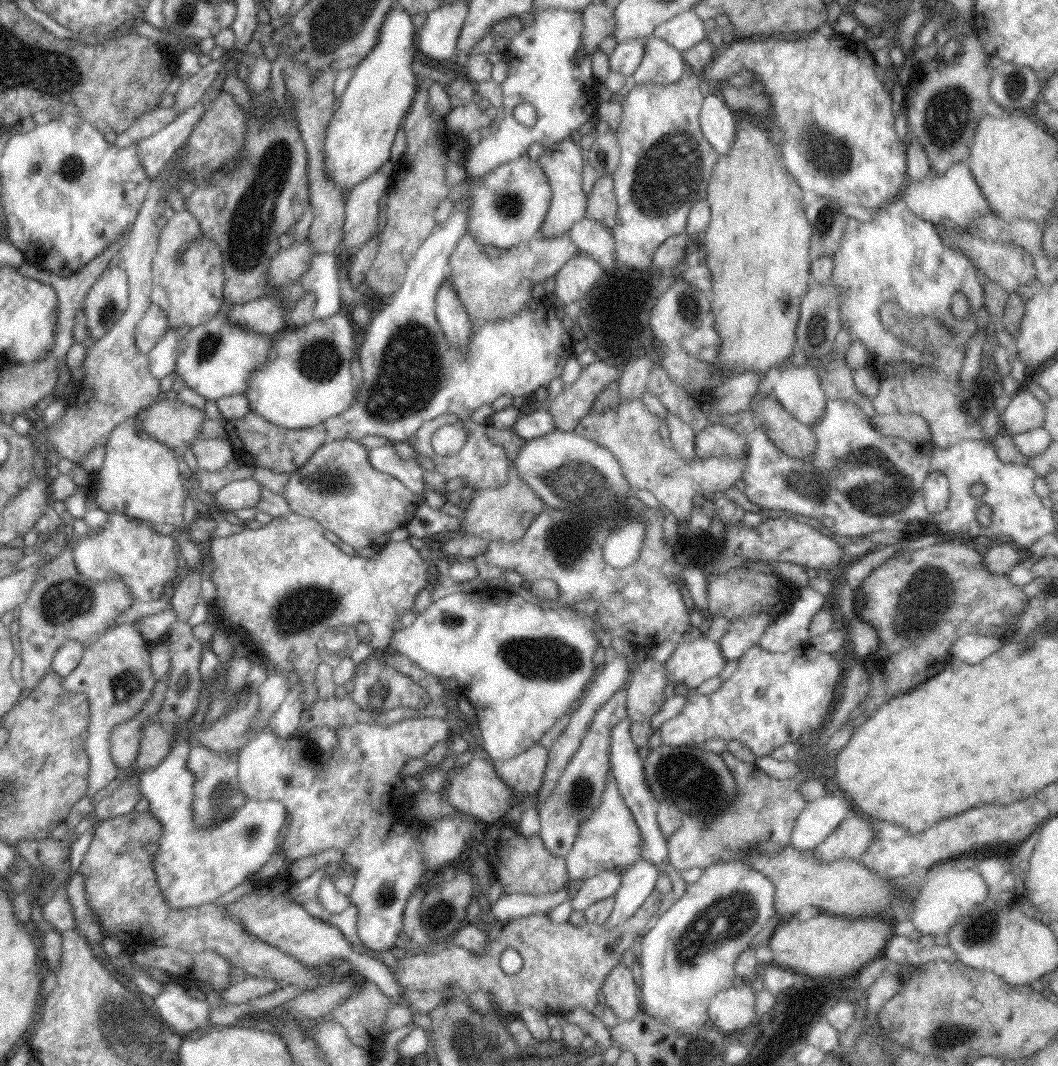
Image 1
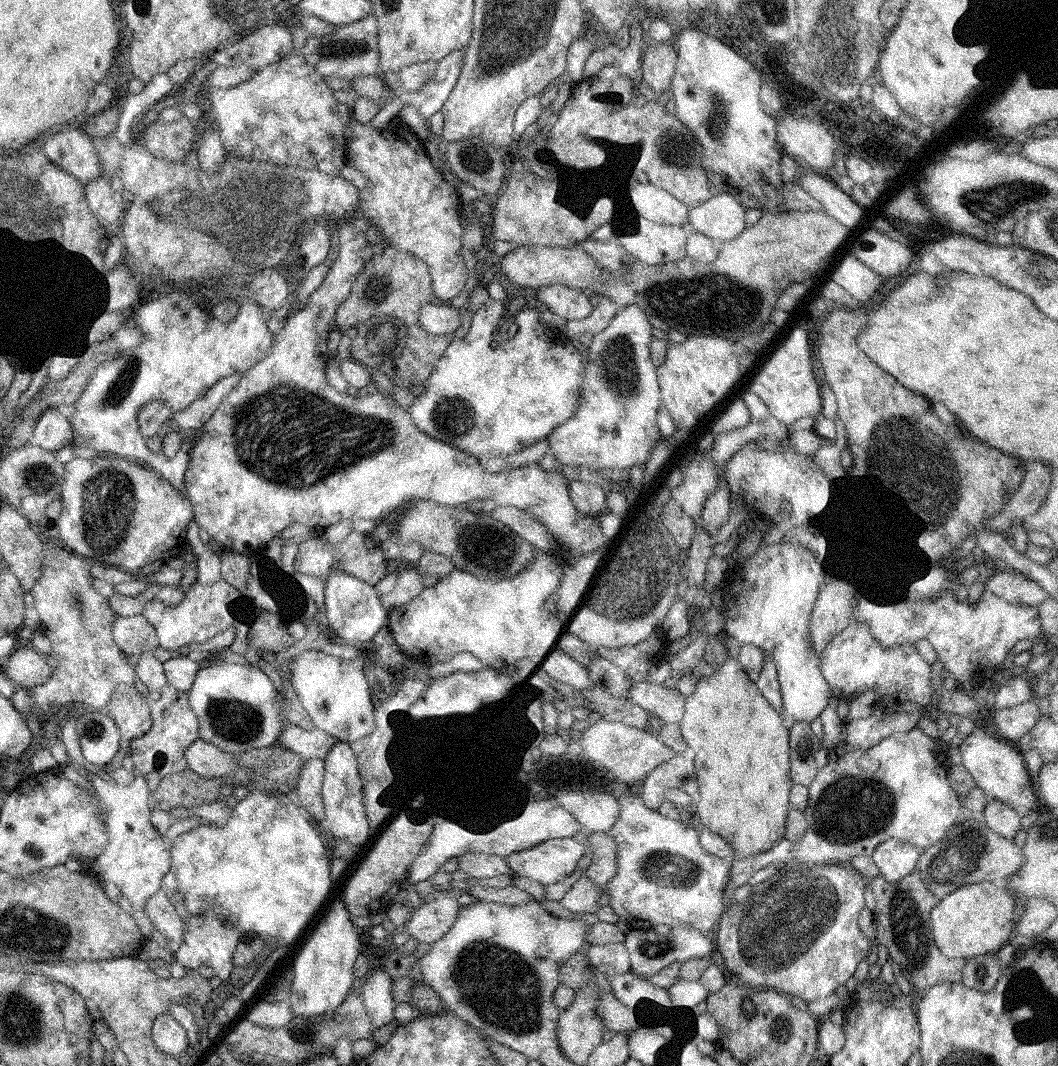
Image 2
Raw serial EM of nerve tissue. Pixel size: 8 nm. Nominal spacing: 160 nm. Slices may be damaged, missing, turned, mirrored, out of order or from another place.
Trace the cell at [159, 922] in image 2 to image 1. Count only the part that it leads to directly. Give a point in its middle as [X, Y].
[150, 123]

